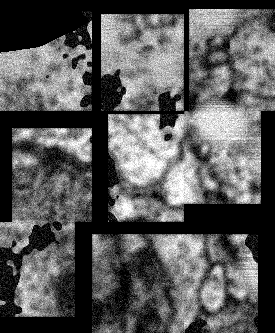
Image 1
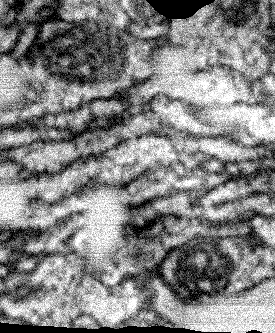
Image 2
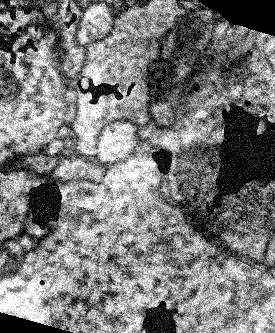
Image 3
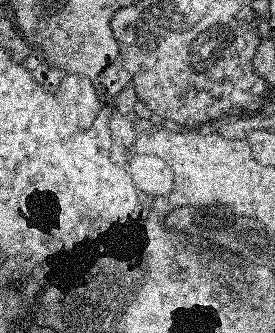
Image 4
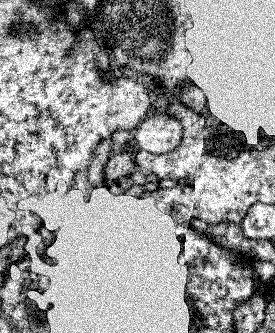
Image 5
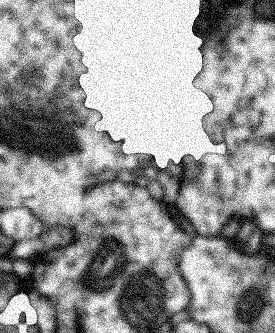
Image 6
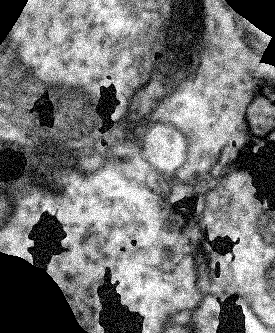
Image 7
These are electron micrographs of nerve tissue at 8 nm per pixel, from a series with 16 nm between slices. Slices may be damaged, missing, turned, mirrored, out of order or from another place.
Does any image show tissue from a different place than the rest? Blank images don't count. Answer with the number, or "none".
2

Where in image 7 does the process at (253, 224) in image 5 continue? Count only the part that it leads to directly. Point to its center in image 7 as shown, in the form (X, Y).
(263, 117)

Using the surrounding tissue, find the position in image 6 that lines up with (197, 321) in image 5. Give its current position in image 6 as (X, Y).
(89, 275)

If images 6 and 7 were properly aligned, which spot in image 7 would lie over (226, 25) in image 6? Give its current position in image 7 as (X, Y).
(34, 179)

